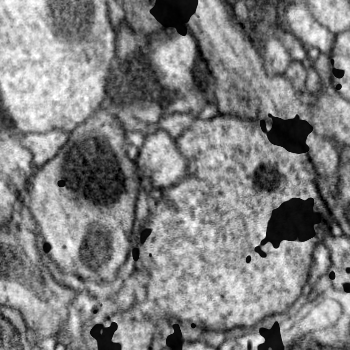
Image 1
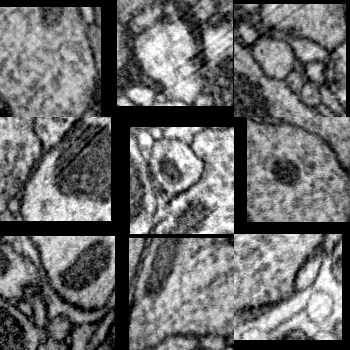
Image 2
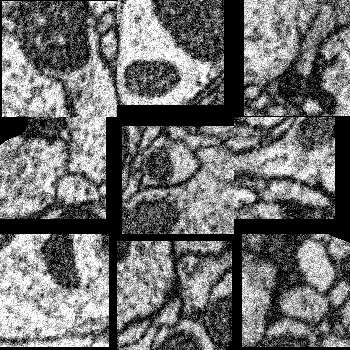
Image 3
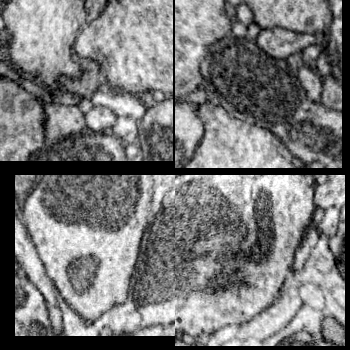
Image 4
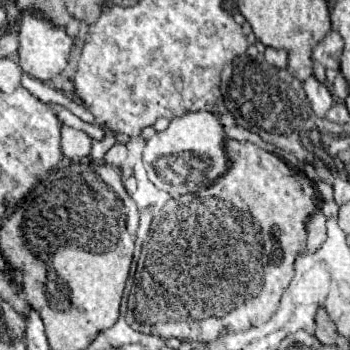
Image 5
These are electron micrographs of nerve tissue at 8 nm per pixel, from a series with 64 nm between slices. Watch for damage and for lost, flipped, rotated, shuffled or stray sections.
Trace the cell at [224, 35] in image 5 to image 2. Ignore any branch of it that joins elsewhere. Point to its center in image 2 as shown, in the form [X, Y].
[164, 45]

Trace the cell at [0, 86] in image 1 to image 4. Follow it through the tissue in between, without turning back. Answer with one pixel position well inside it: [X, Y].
[45, 21]

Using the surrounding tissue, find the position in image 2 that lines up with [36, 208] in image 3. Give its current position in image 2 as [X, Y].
[31, 164]

